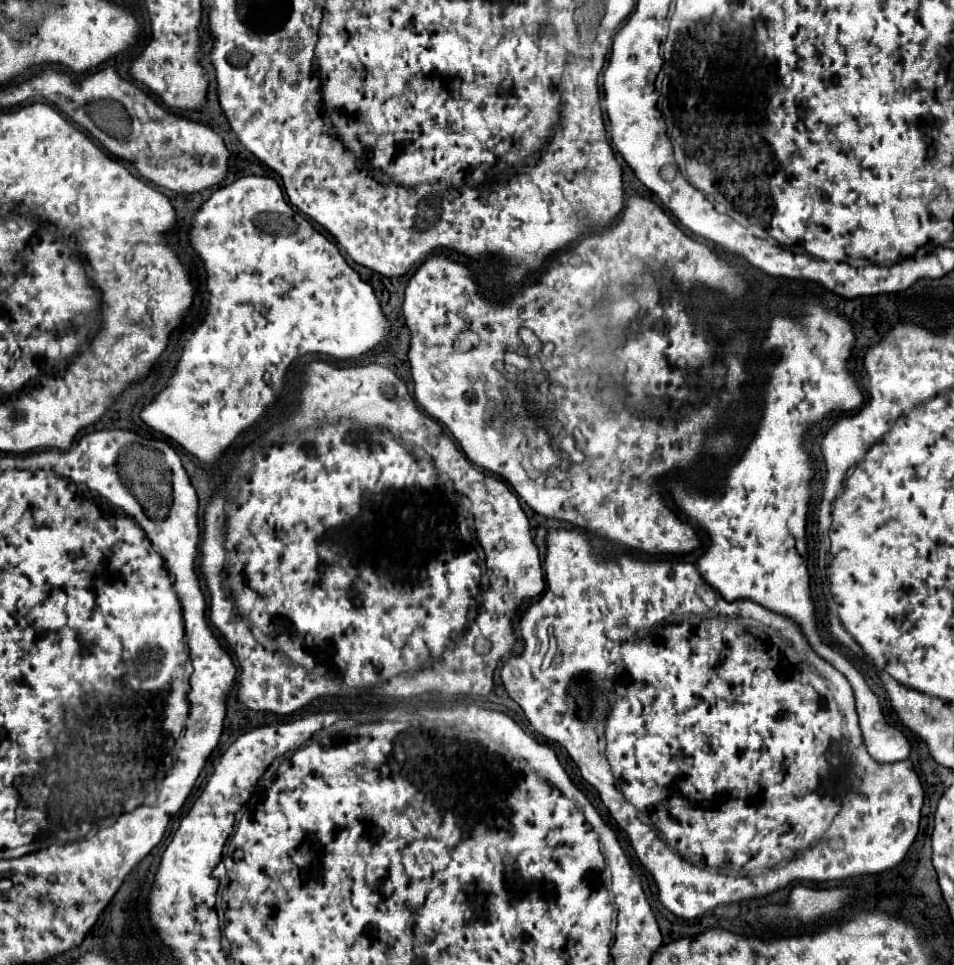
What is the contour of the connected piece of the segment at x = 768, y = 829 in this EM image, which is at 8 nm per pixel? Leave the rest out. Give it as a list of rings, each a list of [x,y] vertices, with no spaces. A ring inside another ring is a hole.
[[[552,529],[552,531],[548,531],[548,535],[546,535],[546,557],[544,557],[546,591],[544,591],[536,601],[532,601],[532,603],[528,605],[528,609],[522,613],[522,617],[520,617],[520,621],[518,621],[518,627],[520,627],[520,637],[522,637],[522,641],[524,641],[524,649],[520,651],[520,655],[510,657],[510,659],[504,659],[504,665],[502,665],[502,669],[500,669],[500,679],[502,679],[502,683],[504,683],[506,693],[508,693],[508,695],[510,695],[510,697],[512,697],[512,699],[522,707],[524,715],[528,717],[528,721],[530,721],[530,725],[536,729],[536,733],[540,733],[540,735],[544,735],[546,739],[552,739],[552,741],[558,741],[560,745],[564,745],[566,751],[568,751],[568,755],[572,757],[572,761],[578,765],[582,777],[584,777],[584,779],[586,779],[586,781],[588,781],[588,783],[598,791],[602,803],[606,805],[606,809],[610,811],[610,815],[614,817],[614,821],[616,821],[616,823],[618,823],[618,825],[628,833],[630,843],[632,843],[632,847],[634,847],[634,851],[642,867],[644,867],[644,869],[654,877],[654,883],[656,883],[656,887],[658,887],[658,899],[660,899],[660,903],[662,903],[662,905],[664,905],[672,915],[676,915],[678,919],[692,921],[692,919],[704,915],[706,911],[712,911],[712,909],[718,907],[718,905],[724,905],[724,903],[738,903],[738,901],[754,899],[754,897],[764,897],[764,895],[768,895],[768,893],[774,893],[774,891],[778,891],[778,889],[787,886],[792,883],[792,881],[836,881],[836,879],[848,879],[849,877],[860,875],[874,875],[886,871],[886,869],[896,867],[896,865],[906,857],[906,853],[908,853],[908,849],[910,849],[910,845],[914,843],[916,833],[918,833],[920,809],[922,809],[922,801],[924,801],[922,783],[920,783],[920,779],[918,779],[918,775],[916,775],[916,771],[914,771],[914,767],[912,767],[912,761],[906,759],[906,761],[898,761],[898,763],[876,763],[876,761],[868,755],[868,751],[866,751],[866,747],[864,747],[864,743],[862,743],[862,731],[860,731],[860,727],[858,727],[858,715],[856,715],[856,707],[854,707],[854,693],[852,693],[852,687],[850,687],[848,679],[846,679],[840,671],[836,671],[828,661],[824,661],[820,655],[816,655],[816,653],[812,651],[812,647],[808,645],[808,641],[806,641],[804,633],[800,631],[800,627],[798,627],[792,619],[788,619],[788,617],[784,617],[784,615],[778,615],[778,613],[774,613],[774,611],[770,611],[770,609],[766,609],[766,607],[762,607],[762,605],[758,605],[758,603],[754,603],[754,601],[736,601],[736,603],[726,603],[724,599],[718,599],[718,607],[714,607],[714,609],[710,611],[710,609],[704,605],[704,601],[700,599],[700,595],[698,595],[698,573],[696,573],[696,567],[694,567],[692,563],[686,563],[686,561],[678,563],[678,559],[640,559],[640,557],[634,555],[634,553],[620,553],[620,555],[616,555],[616,557],[600,555],[600,553],[596,553],[596,549],[592,546],[592,538],[592,535],[580,531],[580,529]],[[736,617],[752,617],[752,619],[758,619],[760,623],[764,623],[764,643],[762,643],[762,639],[758,641],[758,639],[750,633],[750,629],[744,627],[744,625],[740,623],[740,619],[736,619]],[[614,675],[616,675],[616,701],[614,701],[614,707],[610,709],[612,699],[610,699],[610,691],[604,689],[604,679],[612,679]],[[830,747],[844,747],[844,758],[849,767],[847,780],[845,782],[845,790],[840,799],[841,810],[838,815],[836,815],[834,809],[822,809],[822,799],[820,799],[820,757],[825,759],[829,758],[831,754]],[[614,779],[618,781],[622,793],[614,787]],[[630,803],[632,803],[638,811],[642,811],[642,813],[646,813],[646,815],[650,817],[650,821],[654,823],[654,827],[660,831],[660,837],[666,839],[666,843],[668,843],[672,849],[670,849],[670,847],[668,847],[668,845],[658,837],[656,831],[652,831],[648,825],[644,825],[644,823],[640,821],[638,813],[634,813],[634,807],[632,807]],[[642,837],[648,837],[648,843],[640,843]],[[700,865],[706,865],[706,867],[712,867],[712,869],[720,869],[720,873],[746,875],[746,877],[720,875],[720,873],[714,873],[712,869],[706,869],[706,867],[700,867]]]

